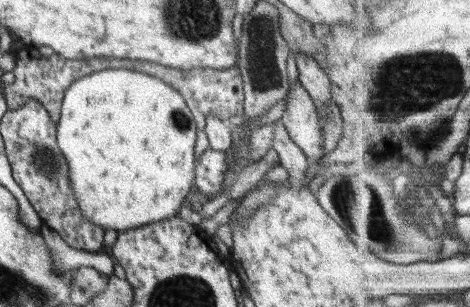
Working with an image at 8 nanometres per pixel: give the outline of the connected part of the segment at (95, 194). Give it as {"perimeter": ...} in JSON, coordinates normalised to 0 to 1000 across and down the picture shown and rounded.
{"perimeter":[[[230,225],[230,231],[213,231],[213,238],[196,238],[183,244],[166,264],[151,270],[151,280],[138,296],[130,371],[121,397],[121,430],[117,433],[123,485],[132,498],[132,511],[145,531],[149,550],[149,616],[157,622],[166,651],[166,681],[179,704],[183,720],[196,733],[209,733],[223,749],[240,746],[253,756],[298,743],[330,723],[357,717],[374,707],[387,671],[387,655],[406,622],[415,599],[415,463],[417,463],[419,394],[404,362],[389,309],[357,267],[347,257],[323,251],[319,241],[300,231],[268,231],[268,225]]]}

